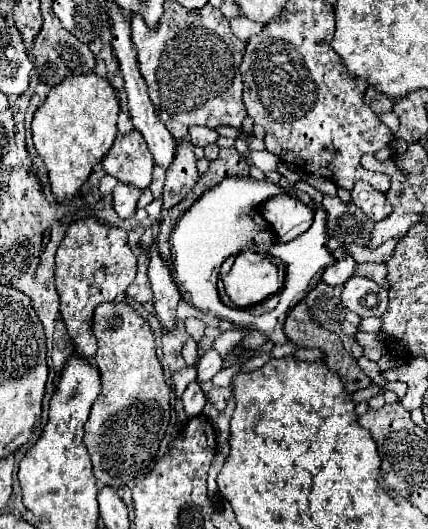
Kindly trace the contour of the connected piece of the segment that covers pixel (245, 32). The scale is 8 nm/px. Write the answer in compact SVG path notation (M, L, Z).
M243 16L231 20L231 30L241 40L249 40L253 34L259 34L261 28L263 28L263 24L243 24Z

